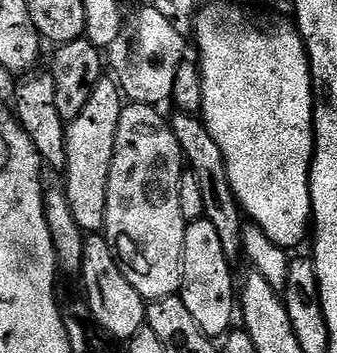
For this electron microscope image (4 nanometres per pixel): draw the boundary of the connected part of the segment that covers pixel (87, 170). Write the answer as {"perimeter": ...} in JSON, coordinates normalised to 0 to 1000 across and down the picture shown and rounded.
{"perimeter":[[[303,215],[300,229],[282,235],[282,258],[270,258],[270,280],[258,280],[246,314],[202,346],[193,368],[199,450],[187,482],[196,513],[187,544],[211,586],[211,609],[223,609],[223,632],[264,666],[297,663],[312,646],[318,530],[362,306],[359,244],[332,215]]]}

